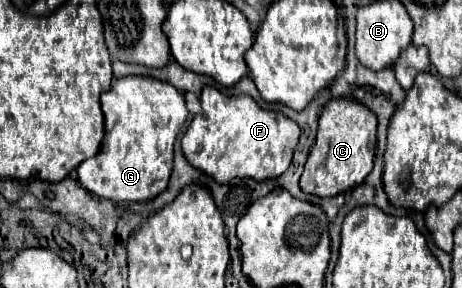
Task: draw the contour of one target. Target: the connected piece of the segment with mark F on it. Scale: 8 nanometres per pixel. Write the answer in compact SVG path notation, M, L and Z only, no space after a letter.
M206 86L202 90L200 104L202 104L200 114L192 118L190 126L182 136L182 152L194 168L212 176L216 182L230 182L234 178L254 178L260 182L268 178L278 178L286 172L286 168L292 162L292 154L300 136L300 128L296 122L286 118L282 112L262 110L250 96L242 96L242 94L224 96L212 86Z

